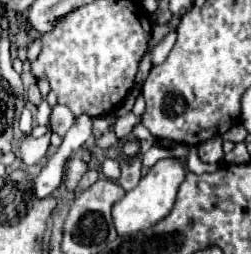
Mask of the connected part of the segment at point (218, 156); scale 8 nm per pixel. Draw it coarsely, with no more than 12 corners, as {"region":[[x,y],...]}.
{"region":[[221,136],[197,146],[201,162],[221,162]]}

